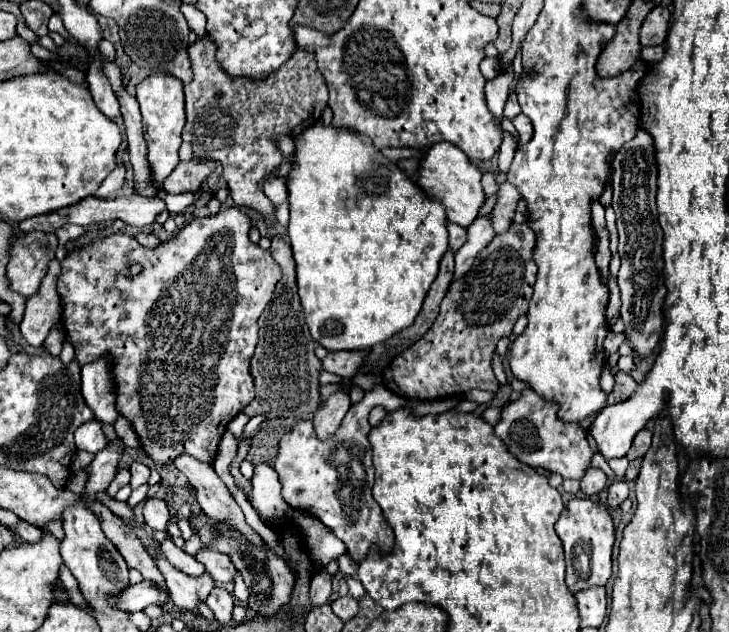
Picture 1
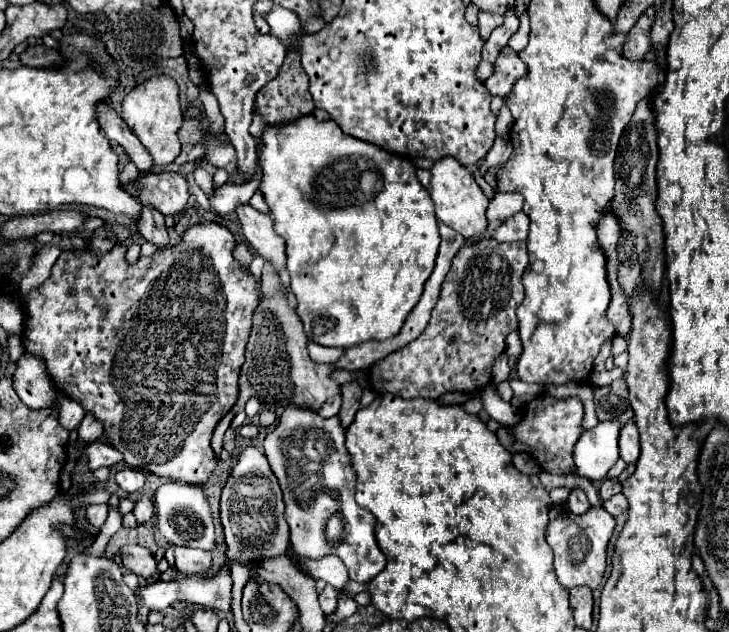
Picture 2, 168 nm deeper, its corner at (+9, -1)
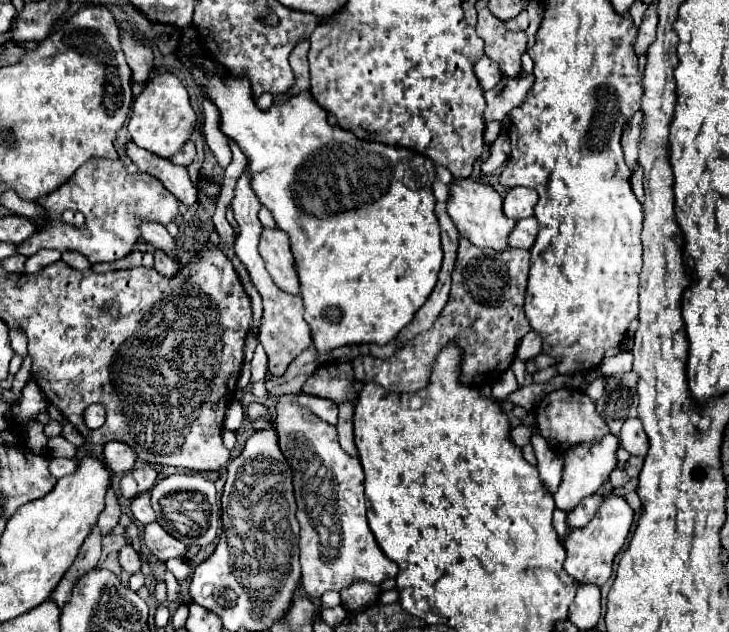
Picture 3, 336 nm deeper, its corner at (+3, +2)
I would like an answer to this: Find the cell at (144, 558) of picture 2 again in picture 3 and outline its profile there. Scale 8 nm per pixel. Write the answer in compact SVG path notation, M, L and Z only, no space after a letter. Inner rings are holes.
M125 545L125 547L121 547L121 551L119 551L119 565L121 565L123 571L135 573L135 571L141 569L143 561L141 561L141 557L133 551L131 545Z

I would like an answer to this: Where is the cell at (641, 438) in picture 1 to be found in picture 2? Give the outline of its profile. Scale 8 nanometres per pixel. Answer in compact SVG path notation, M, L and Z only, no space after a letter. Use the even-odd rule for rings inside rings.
M627 422L621 428L619 450L621 450L621 458L627 464L635 464L637 462L637 458L639 458L639 430L637 430L635 422Z

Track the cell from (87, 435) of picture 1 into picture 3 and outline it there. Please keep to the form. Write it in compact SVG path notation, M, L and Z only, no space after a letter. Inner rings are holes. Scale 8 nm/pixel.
M111 441L105 445L103 449L103 459L109 465L109 469L117 475L123 475L127 471L131 471L137 463L137 453L127 445L127 443L119 443L119 441Z

